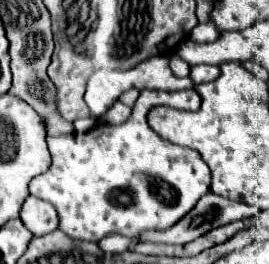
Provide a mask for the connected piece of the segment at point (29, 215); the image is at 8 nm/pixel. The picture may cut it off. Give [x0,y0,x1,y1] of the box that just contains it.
[20,196,58,236]

